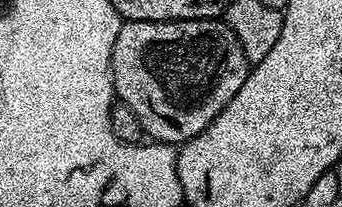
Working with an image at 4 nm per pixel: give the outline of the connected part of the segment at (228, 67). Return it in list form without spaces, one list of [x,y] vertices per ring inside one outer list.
[[[130,20],[121,23],[112,51],[112,90],[115,99],[130,106],[143,135],[162,144],[179,146],[202,134],[218,114],[242,90],[250,65],[234,30],[219,20]]]

